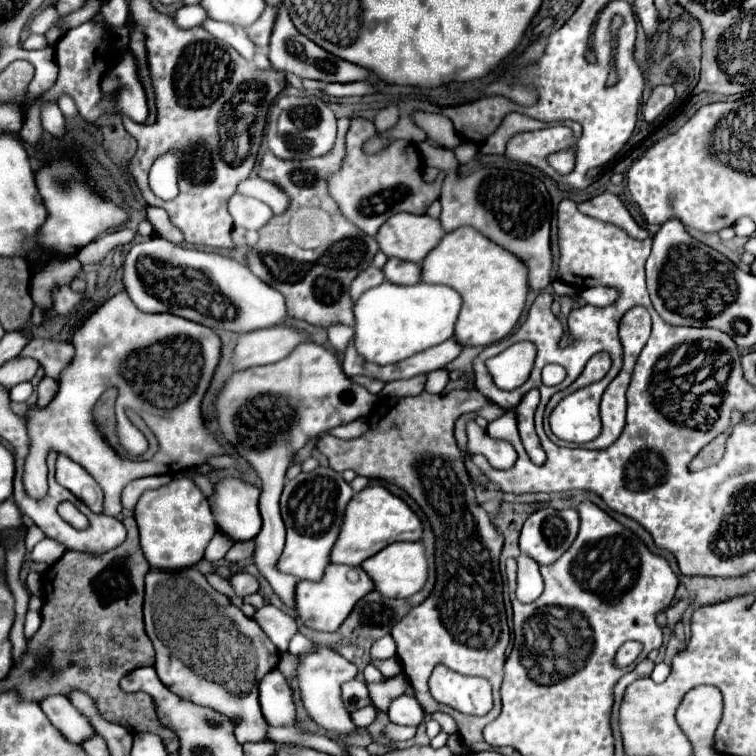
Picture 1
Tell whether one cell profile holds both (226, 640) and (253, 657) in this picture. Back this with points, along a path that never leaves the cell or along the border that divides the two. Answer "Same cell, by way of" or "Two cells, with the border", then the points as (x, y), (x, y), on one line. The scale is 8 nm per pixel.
Same cell, by way of (240, 650)

